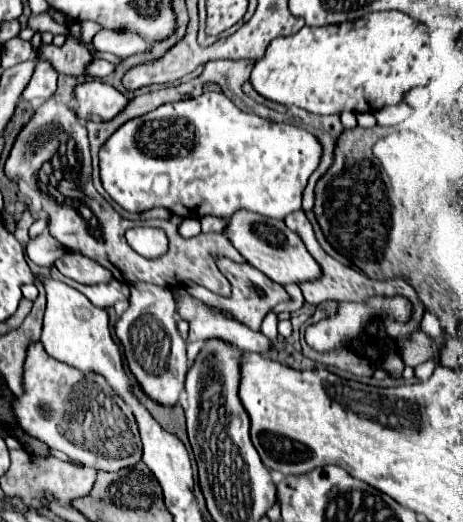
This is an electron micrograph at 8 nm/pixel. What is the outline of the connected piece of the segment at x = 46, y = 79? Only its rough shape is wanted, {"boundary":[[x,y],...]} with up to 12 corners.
{"boundary":[[38,63],[24,99],[50,99],[58,73]]}

